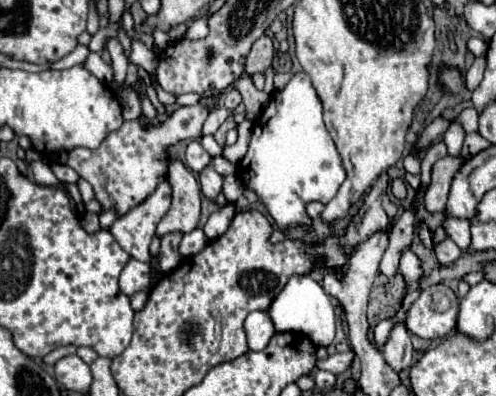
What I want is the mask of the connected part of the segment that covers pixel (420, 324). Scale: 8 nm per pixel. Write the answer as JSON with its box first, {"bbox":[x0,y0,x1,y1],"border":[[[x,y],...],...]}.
{"bbox":[407,285,459,339],"border":[[[431,285],[421,291],[419,299],[407,313],[407,329],[421,339],[443,339],[455,329],[459,303],[455,293],[443,285]]]}

